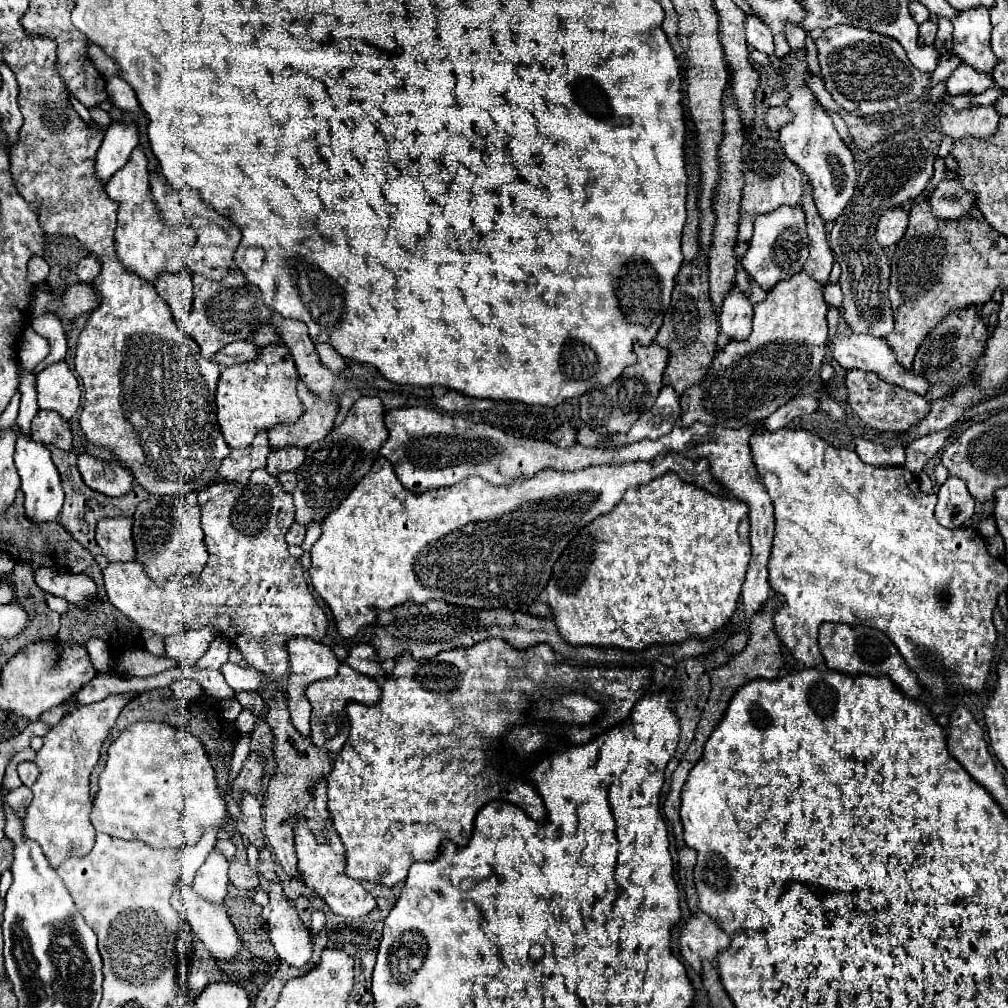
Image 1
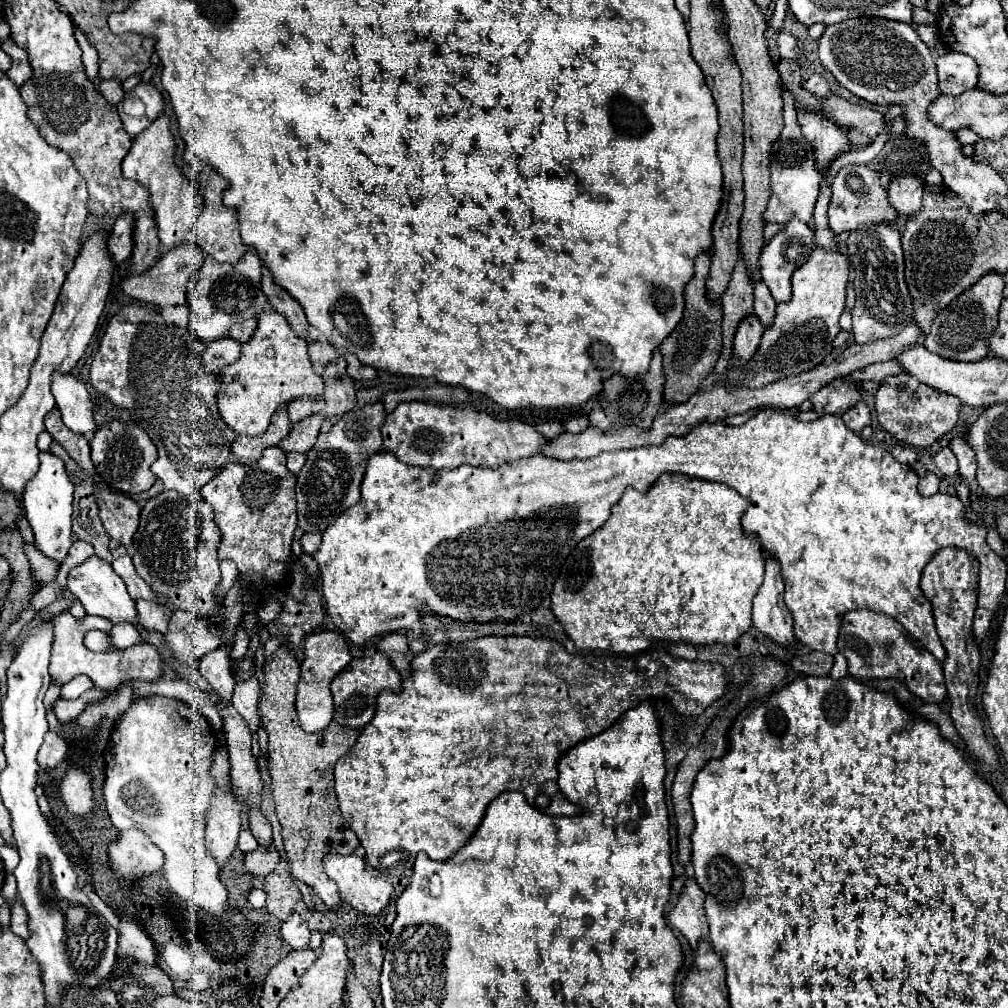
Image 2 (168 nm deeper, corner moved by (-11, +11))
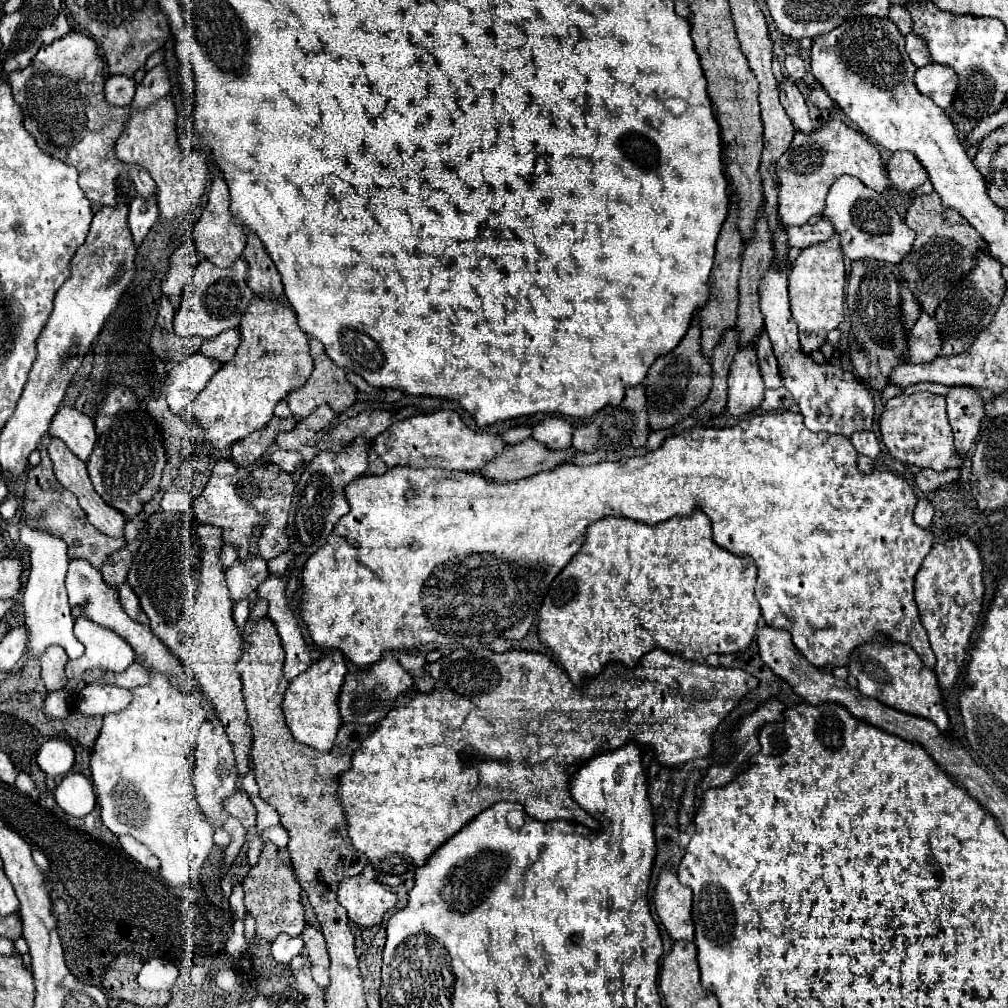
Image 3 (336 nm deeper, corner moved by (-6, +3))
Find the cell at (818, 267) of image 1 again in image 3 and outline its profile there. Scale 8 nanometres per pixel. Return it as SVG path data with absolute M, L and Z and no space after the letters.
M784 77L784 81L780 83L780 101L782 101L782 107L786 109L786 113L792 119L796 129L800 129L800 131L812 131L814 129L814 125L808 117L806 101L790 77Z

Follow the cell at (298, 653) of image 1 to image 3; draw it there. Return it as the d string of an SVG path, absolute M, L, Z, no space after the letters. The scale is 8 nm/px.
M334 651L332 657L324 657L322 661L310 665L308 671L300 673L294 681L290 681L286 695L284 695L284 715L286 725L290 727L296 741L310 745L318 751L328 751L334 745L336 733L342 727L342 717L338 711L338 695L344 683L346 663L340 651Z

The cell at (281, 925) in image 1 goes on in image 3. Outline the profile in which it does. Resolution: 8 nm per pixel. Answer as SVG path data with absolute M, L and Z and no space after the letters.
M278 935L274 941L272 941L272 957L276 959L276 963L290 963L296 955L302 953L304 949L304 941L300 937L288 937L288 935Z

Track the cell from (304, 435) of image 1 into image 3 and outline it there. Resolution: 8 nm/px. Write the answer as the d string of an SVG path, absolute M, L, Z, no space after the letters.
M310 337L310 339L308 339L308 345L310 345L310 355L312 355L312 359L314 359L314 371L312 371L310 379L306 381L306 385L304 385L302 389L296 389L294 393L288 395L286 401L288 401L290 411L294 413L296 419L308 417L308 415L310 415L316 407L320 407L320 405L330 405L336 413L346 411L346 409L356 401L358 389L346 379L346 369L334 365L334 363L326 357L324 347L322 347L322 343L320 343L318 339L312 339L312 337Z

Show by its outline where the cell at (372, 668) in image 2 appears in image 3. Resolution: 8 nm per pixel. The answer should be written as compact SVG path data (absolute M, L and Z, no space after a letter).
M386 655L370 669L348 673L340 693L340 715L344 723L366 723L376 725L392 709L394 701L402 693L414 691L414 679L402 669L396 655Z

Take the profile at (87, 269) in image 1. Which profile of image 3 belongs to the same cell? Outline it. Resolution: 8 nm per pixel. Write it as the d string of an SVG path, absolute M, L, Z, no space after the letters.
M156 195L154 197L136 197L130 203L130 215L128 215L128 223L130 223L130 231L134 237L134 243L140 245L142 239L148 235L150 227L154 225L154 221L158 219L158 201Z

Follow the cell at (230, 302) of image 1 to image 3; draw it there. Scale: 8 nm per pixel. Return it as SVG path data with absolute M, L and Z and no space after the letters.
M238 257L238 261L234 261L230 269L220 269L216 265L210 265L210 261L200 261L194 279L184 287L180 309L174 315L176 335L198 335L202 339L212 339L226 329L236 329L250 299L254 297L254 293L246 285L246 271L248 265L242 257Z

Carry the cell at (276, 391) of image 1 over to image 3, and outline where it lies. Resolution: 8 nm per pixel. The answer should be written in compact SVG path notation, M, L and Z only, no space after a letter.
M254 295L242 321L240 345L232 361L224 363L210 379L210 385L196 397L188 421L206 431L206 443L224 449L238 439L262 429L274 415L274 407L290 391L304 387L312 373L312 357L308 353L308 337L298 327L290 305Z

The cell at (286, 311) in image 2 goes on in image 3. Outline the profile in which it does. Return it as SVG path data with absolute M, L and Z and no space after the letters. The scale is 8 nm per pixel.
M248 233L248 243L244 247L242 257L248 263L246 283L250 285L250 289L256 295L276 297L282 303L286 303L286 295L284 295L282 281L280 281L280 273L276 271L272 259L268 257L268 253L266 253L266 249L264 249L264 245L258 239L256 233Z

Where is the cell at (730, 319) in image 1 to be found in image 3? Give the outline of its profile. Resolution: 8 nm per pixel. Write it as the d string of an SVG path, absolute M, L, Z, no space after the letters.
M754 347L738 349L728 375L728 413L740 417L758 409L764 401L764 381Z

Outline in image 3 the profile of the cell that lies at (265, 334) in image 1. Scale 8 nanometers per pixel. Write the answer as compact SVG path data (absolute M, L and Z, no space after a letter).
M230 329L230 331L220 333L218 337L206 339L198 351L204 357L216 359L220 363L226 363L226 361L230 361L234 357L238 345L240 345L240 333L238 333L238 329Z

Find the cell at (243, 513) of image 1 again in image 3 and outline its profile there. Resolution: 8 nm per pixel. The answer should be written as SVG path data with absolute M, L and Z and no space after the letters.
M218 461L212 469L210 481L204 487L202 495L194 499L194 513L198 523L216 525L222 529L222 539L226 543L232 543L240 551L240 559L248 559L250 549L250 537L258 523L258 515L266 513L266 527L262 531L262 537L258 541L260 557L264 561L270 561L278 555L282 555L288 549L288 537L286 537L286 517L292 501L294 491L294 479L292 475L284 473L276 465L258 467L258 469L246 469L240 465L234 465L232 461Z

